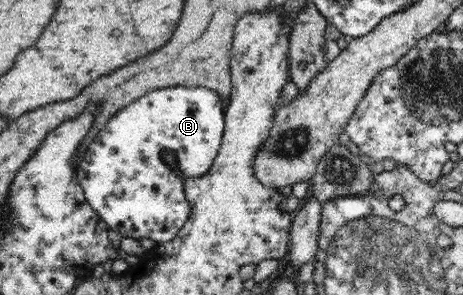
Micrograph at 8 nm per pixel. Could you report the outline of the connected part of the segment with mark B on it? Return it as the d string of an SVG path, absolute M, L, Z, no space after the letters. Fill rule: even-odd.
M172 86L145 93L105 122L104 128L89 142L75 171L84 198L106 227L123 238L152 239L156 245L168 243L178 236L190 216L184 184L190 178L204 176L213 165L222 142L226 102L226 98L209 88ZM162 151L172 151L176 155L174 168L163 161Z

